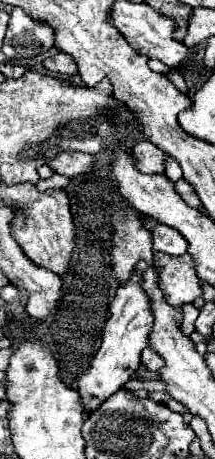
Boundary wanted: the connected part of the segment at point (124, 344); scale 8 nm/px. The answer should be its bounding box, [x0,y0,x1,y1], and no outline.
[77,261,153,413]

